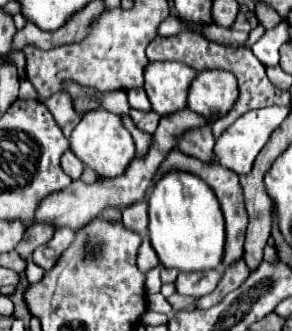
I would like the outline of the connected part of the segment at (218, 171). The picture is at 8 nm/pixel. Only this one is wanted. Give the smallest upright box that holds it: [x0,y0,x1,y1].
[149,147,249,267]

